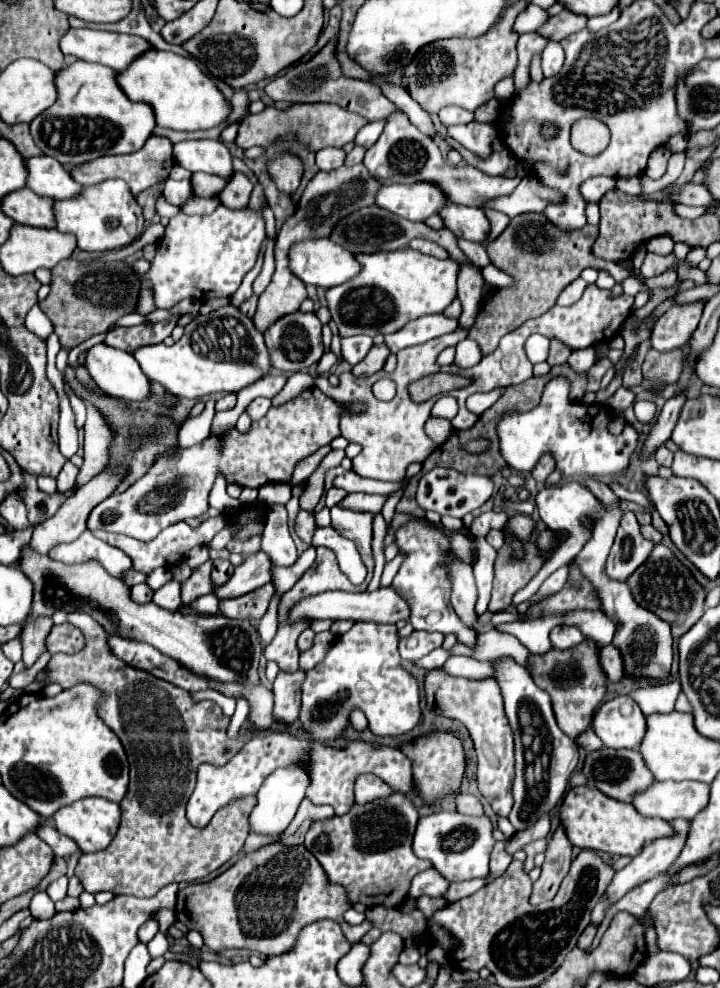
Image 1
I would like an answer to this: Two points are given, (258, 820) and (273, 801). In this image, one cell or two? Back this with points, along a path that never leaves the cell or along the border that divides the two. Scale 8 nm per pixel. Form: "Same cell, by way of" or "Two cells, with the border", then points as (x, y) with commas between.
Same cell, by way of (267, 811)

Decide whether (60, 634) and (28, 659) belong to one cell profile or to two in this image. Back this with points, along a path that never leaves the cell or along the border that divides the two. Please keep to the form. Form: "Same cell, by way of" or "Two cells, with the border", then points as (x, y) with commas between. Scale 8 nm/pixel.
Two cells, with the border (47, 652), (47, 639), (54, 625)

